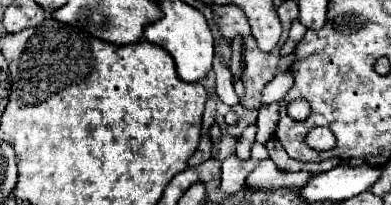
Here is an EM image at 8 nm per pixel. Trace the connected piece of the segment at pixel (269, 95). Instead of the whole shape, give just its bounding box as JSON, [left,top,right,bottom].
[262,71,294,105]

